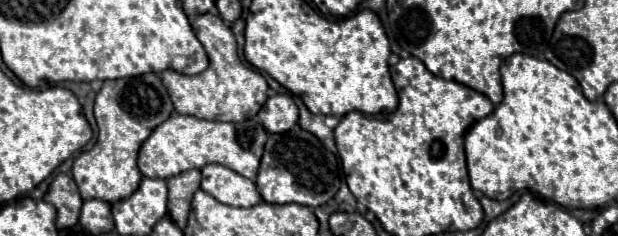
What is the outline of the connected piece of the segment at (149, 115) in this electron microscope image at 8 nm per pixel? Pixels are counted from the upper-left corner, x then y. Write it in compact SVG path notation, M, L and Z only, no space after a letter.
M158 74L106 80L94 102L98 142L92 150L82 152L72 166L72 176L80 188L82 200L98 198L112 204L128 198L138 188L142 178L136 166L138 148L152 134L152 130L172 114L172 110L170 96Z

